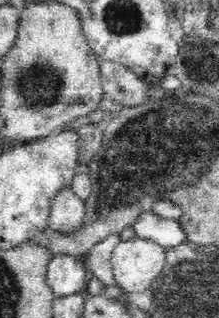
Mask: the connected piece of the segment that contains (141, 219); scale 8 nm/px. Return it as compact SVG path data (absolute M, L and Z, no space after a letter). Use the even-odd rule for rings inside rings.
M153 210L141 212L132 225L132 231L135 231L135 236L150 239L164 248L174 248L179 244L188 243L179 221L163 219Z

